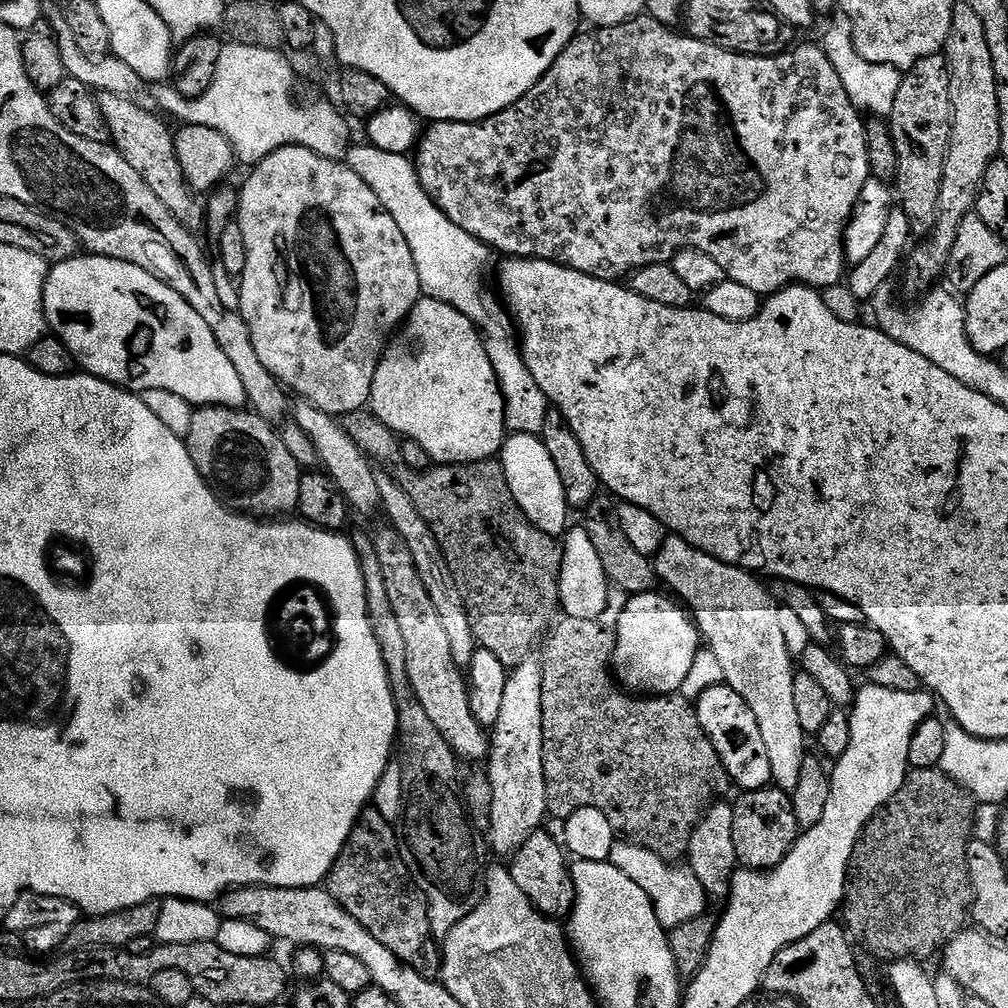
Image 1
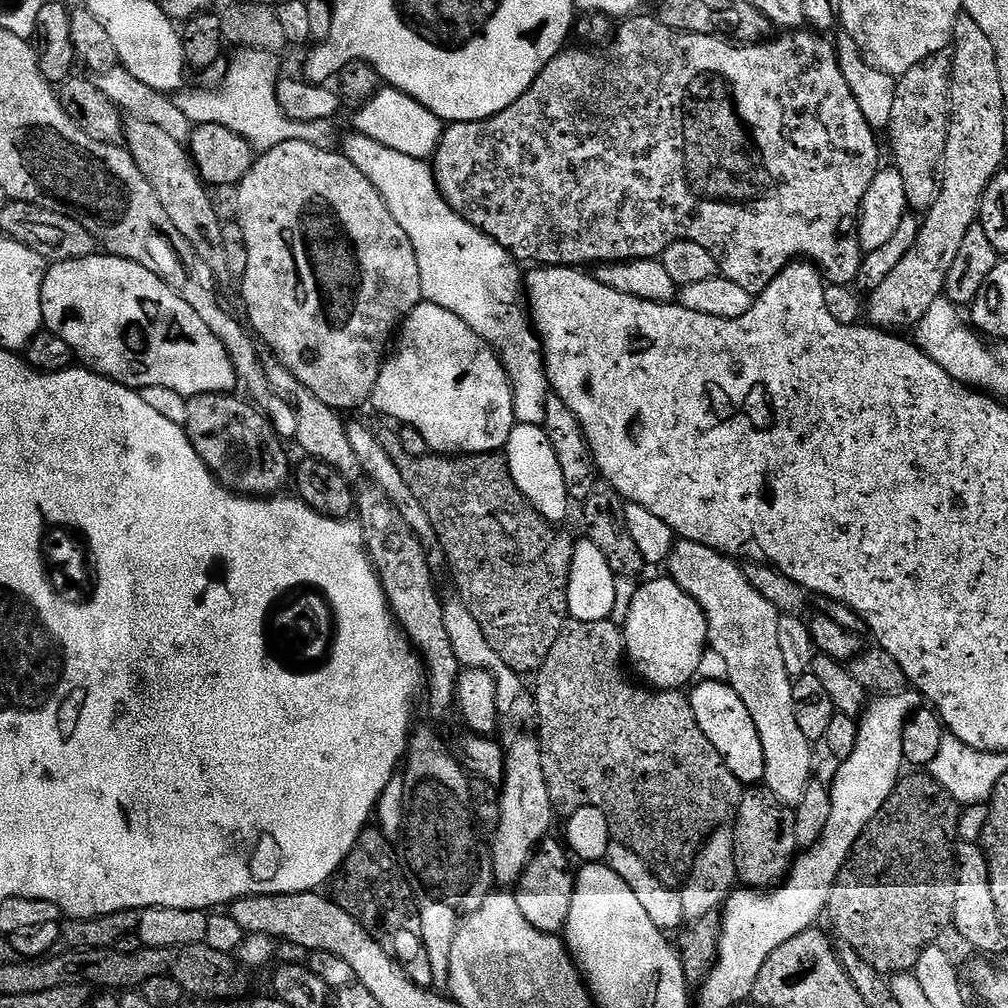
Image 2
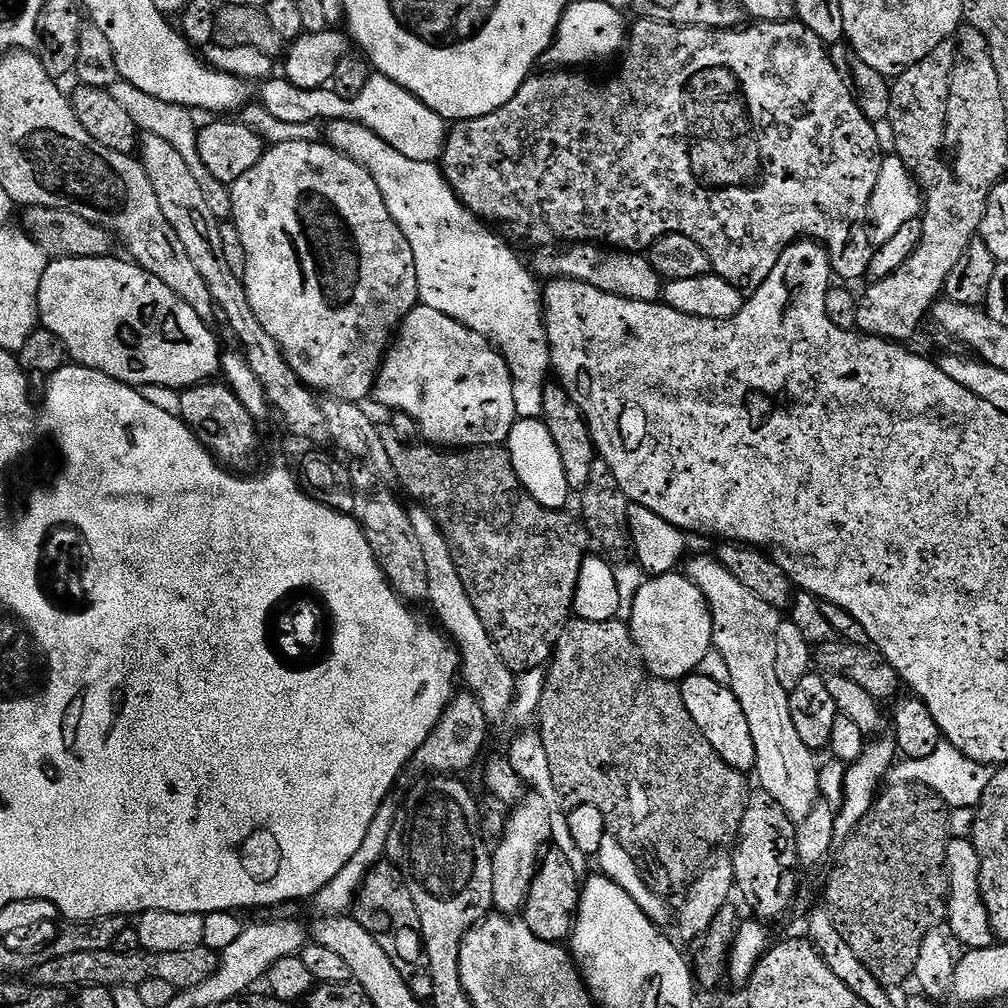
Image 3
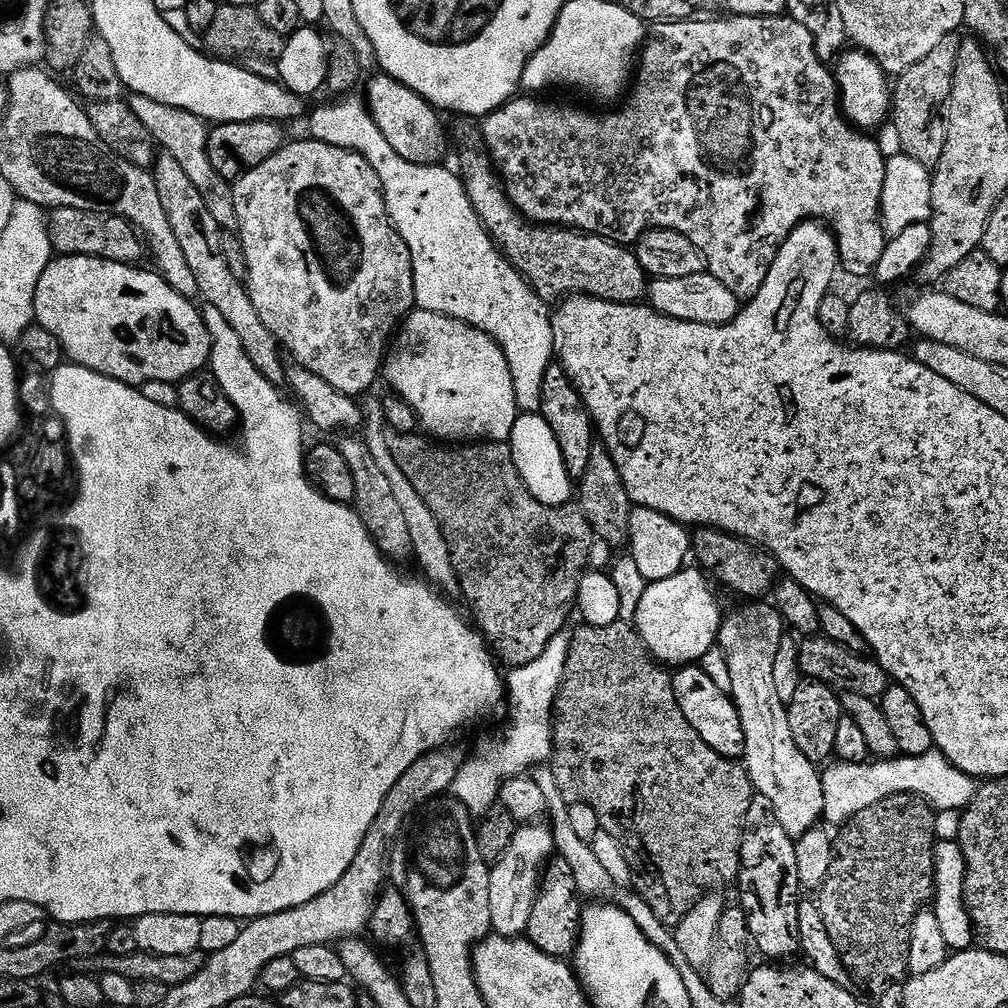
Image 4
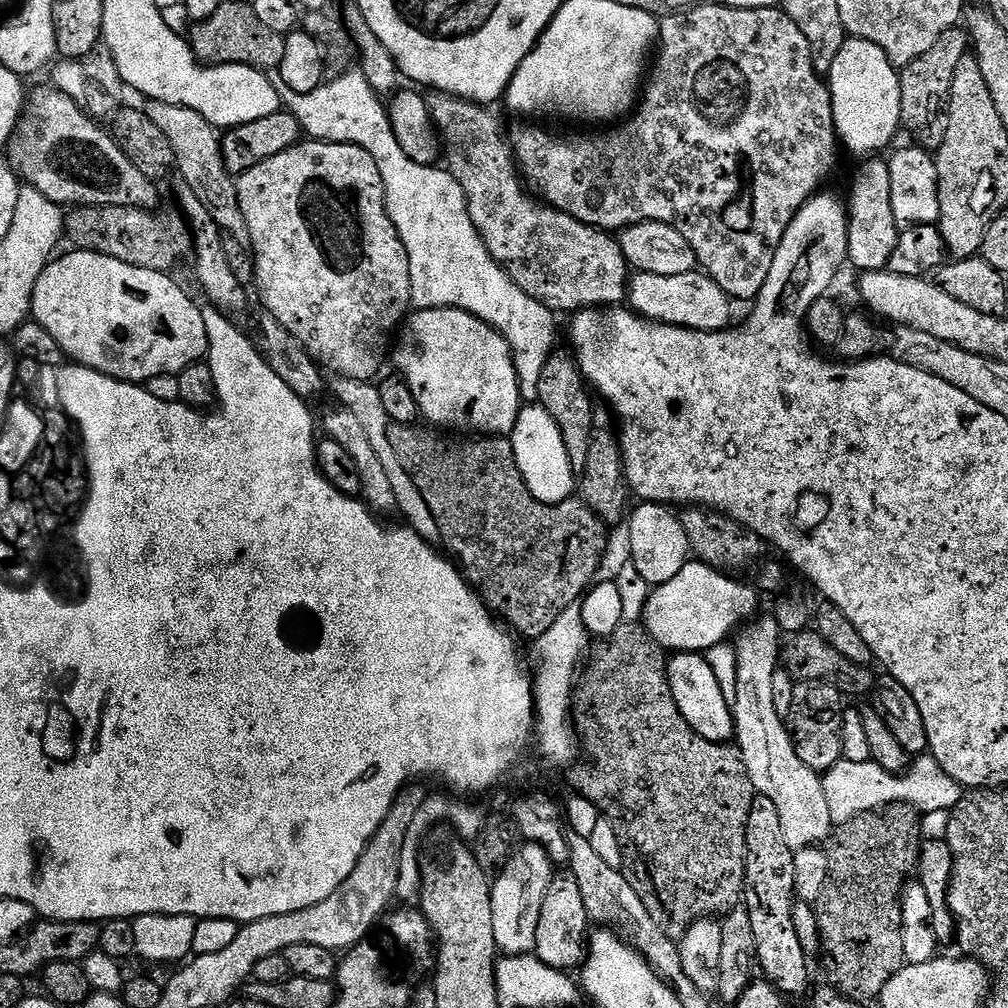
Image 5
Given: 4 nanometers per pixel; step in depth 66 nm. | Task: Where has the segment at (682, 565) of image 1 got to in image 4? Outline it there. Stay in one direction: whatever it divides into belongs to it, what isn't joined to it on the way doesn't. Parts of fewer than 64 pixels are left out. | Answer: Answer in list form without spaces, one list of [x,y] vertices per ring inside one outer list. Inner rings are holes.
[[[744,602],[741,608],[725,615],[720,621],[718,647],[724,652],[726,666],[730,666],[730,686],[732,701],[736,703],[738,714],[742,718],[742,730],[746,734],[746,746],[742,757],[748,769],[748,777],[752,779],[753,789],[759,795],[770,798],[774,802],[774,814],[778,814],[778,822],[786,829],[786,834],[797,838],[806,834],[811,828],[821,823],[824,814],[824,799],[822,798],[822,772],[813,764],[802,750],[798,750],[798,742],[794,742],[794,734],[790,734],[790,718],[787,707],[778,698],[774,690],[773,669],[777,657],[779,643],[786,635],[784,619],[775,607],[768,602]]]

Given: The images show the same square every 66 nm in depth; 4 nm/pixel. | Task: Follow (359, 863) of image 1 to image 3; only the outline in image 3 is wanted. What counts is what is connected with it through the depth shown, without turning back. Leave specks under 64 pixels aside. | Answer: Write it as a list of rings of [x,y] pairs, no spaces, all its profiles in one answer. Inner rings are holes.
[[[381,862],[370,869],[368,876],[361,882],[350,912],[364,927],[366,934],[370,934],[370,938],[374,938],[374,942],[378,942],[382,950],[386,950],[386,954],[402,974],[406,986],[410,986],[410,994],[425,1002],[431,1001],[434,982],[428,973],[428,959],[424,956],[418,906],[414,906],[414,898],[410,898],[401,873],[388,862]]]

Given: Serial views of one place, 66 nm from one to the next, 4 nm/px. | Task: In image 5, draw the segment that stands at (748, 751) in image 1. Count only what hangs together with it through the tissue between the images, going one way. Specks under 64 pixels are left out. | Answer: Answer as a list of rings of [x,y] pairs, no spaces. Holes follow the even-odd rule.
[[[699,652],[675,653],[668,661],[668,681],[674,702],[678,702],[678,710],[682,710],[682,718],[686,718],[686,722],[690,722],[702,738],[715,744],[726,744],[735,737],[736,720],[732,716],[732,704],[722,695],[722,686],[718,686],[718,678],[714,678],[714,670],[710,670],[707,655]]]

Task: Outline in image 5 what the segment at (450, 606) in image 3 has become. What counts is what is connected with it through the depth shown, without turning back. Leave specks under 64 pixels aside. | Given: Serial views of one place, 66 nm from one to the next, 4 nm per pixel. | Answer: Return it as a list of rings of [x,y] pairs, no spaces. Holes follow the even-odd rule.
[[[345,376],[333,377],[334,384],[331,383],[335,396],[340,399],[343,407],[349,409],[354,414],[359,423],[363,426],[371,441],[377,457],[380,459],[387,477],[391,483],[394,497],[396,497],[397,511],[401,513],[405,520],[403,520],[407,527],[412,528],[415,532],[428,543],[434,544],[440,540],[440,531],[438,524],[434,521],[434,516],[430,511],[430,506],[427,505],[425,498],[422,497],[421,491],[414,485],[414,480],[410,478],[410,474],[406,472],[406,468],[402,466],[402,462],[398,459],[398,454],[394,451],[394,446],[390,443],[389,426],[391,420],[386,410],[383,408],[383,401],[380,389],[377,385],[365,380],[356,380],[346,378]]]

